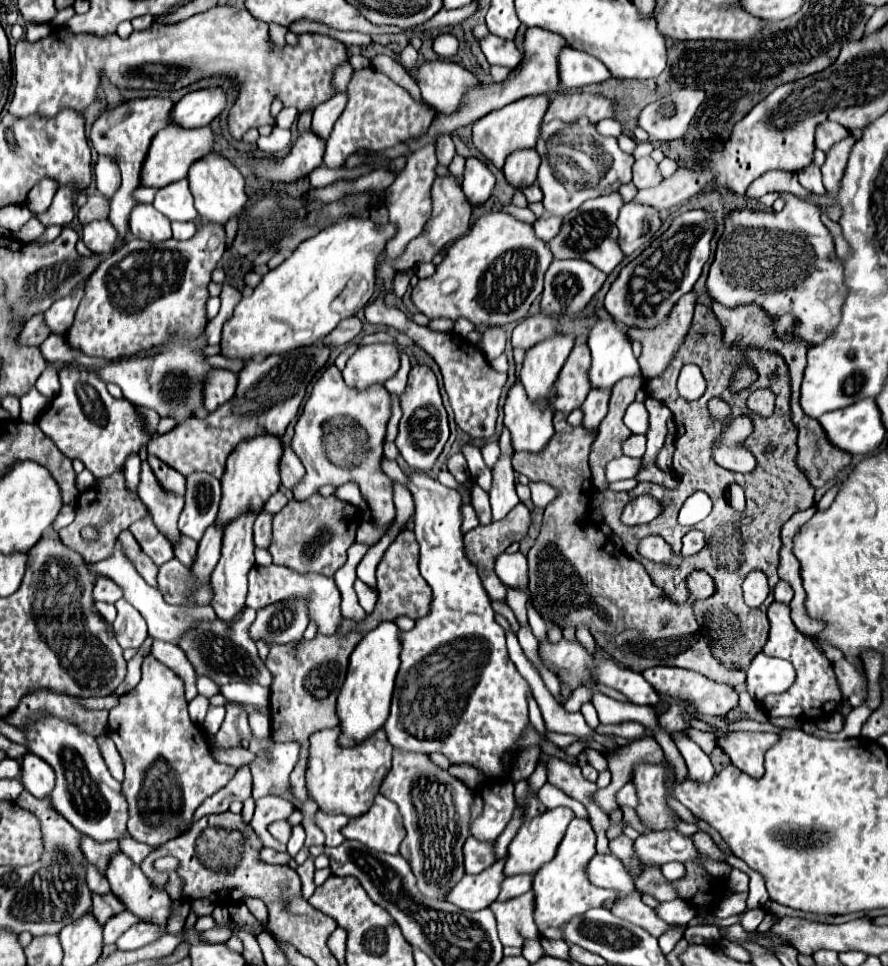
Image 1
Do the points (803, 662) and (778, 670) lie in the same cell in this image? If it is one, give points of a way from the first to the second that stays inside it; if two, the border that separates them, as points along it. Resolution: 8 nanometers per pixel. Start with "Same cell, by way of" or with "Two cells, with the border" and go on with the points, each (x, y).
Two cells, with the border (759, 705), (764, 697), (787, 691), (794, 684), (795, 679), (793, 665), (788, 660), (769, 657), (763, 650)

